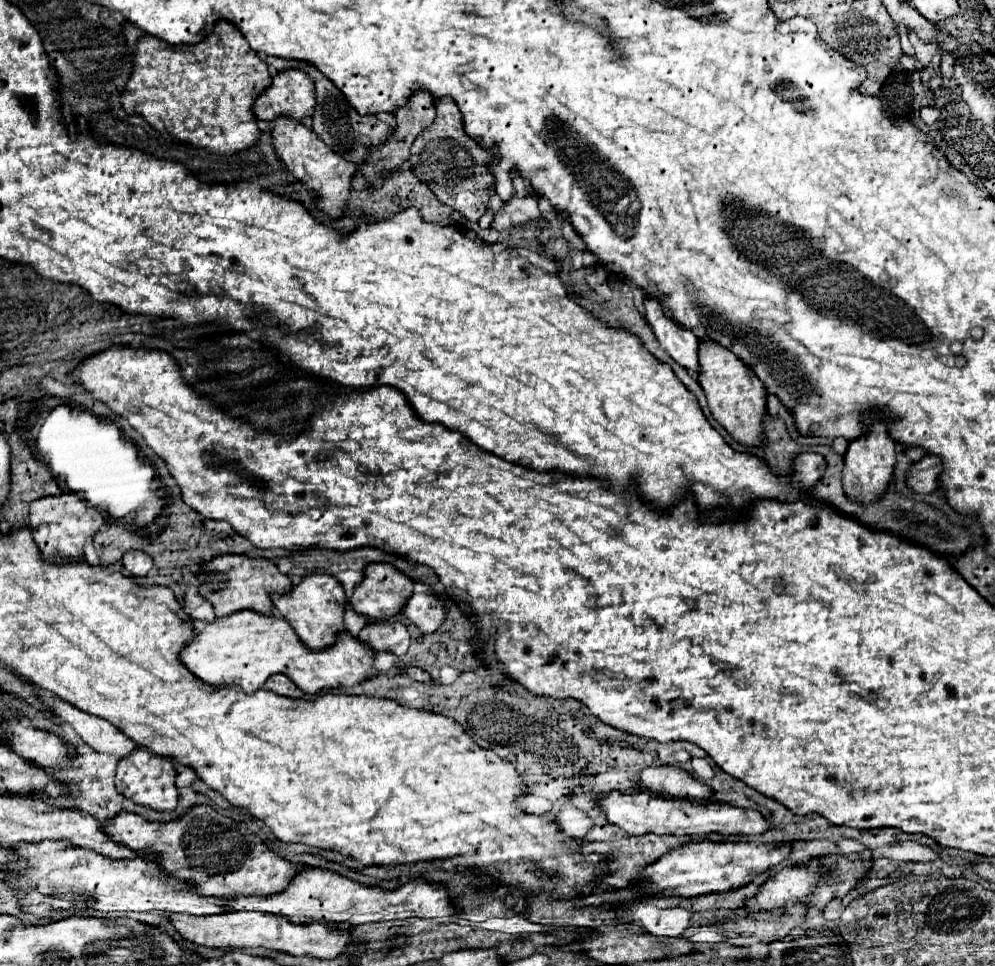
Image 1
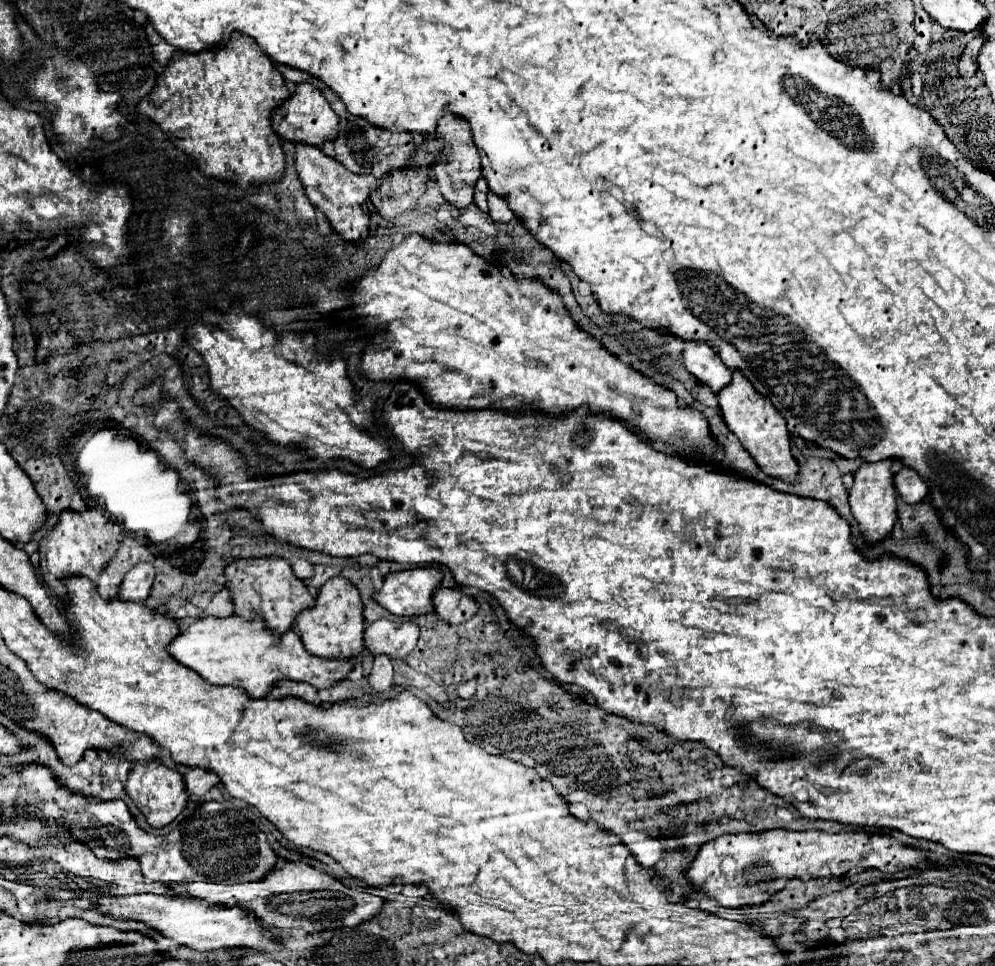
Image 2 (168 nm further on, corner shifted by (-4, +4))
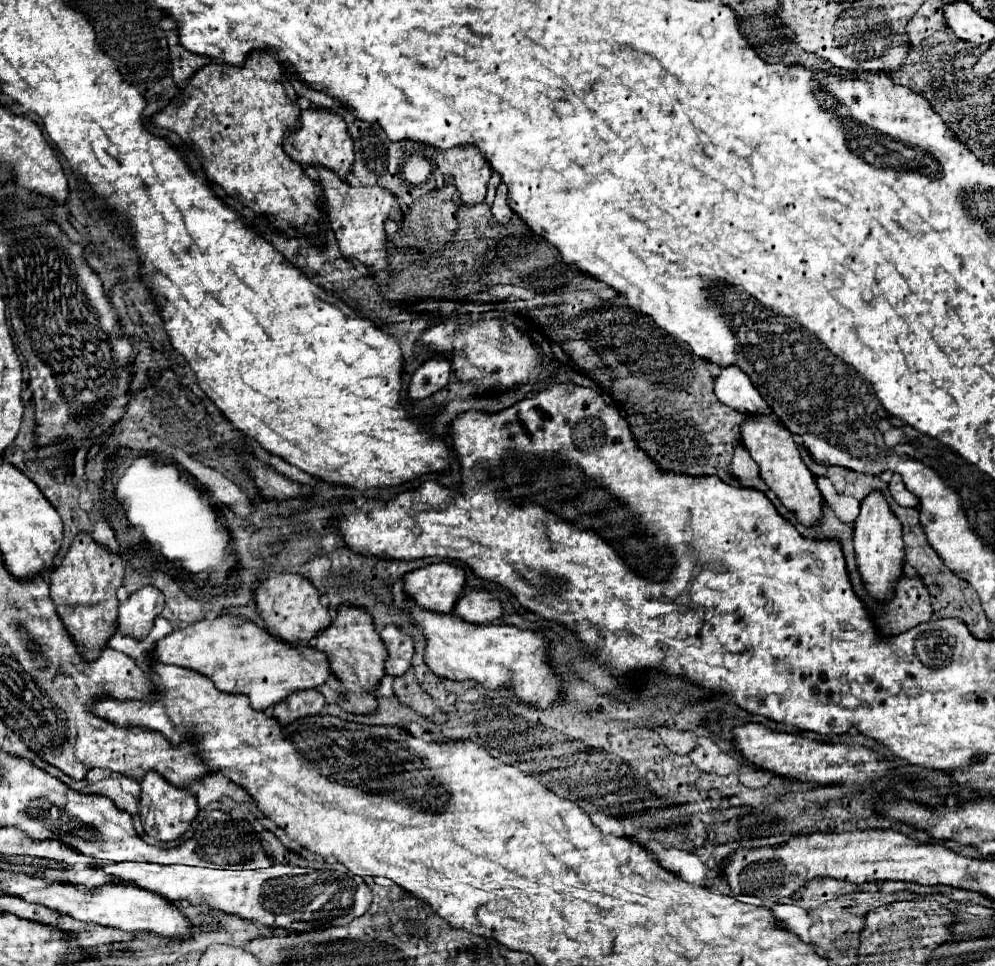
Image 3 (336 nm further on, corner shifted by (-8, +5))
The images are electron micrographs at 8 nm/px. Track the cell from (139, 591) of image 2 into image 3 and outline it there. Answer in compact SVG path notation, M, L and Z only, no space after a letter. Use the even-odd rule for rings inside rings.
M144 587L120 603L118 631L126 637L142 641L148 637L154 619L164 609L164 595L156 587Z

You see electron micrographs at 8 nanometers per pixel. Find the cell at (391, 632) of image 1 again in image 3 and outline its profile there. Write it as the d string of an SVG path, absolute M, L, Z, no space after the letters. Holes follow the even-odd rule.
M386 625L380 631L380 637L388 649L388 659L386 659L386 673L392 677L404 675L410 669L410 659L414 655L414 645L408 635L404 635L400 629L394 625Z

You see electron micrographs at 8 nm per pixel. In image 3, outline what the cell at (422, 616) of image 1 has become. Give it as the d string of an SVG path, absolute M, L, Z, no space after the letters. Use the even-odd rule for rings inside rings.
M466 591L454 609L468 623L494 623L502 619L502 603L488 591Z

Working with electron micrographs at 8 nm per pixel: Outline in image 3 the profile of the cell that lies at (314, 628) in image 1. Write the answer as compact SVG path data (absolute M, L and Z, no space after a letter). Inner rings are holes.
M340 607L336 621L314 639L314 647L326 653L334 677L342 683L338 705L354 715L372 715L378 709L376 687L384 677L384 661L388 657L380 635L374 631L372 617L360 607Z

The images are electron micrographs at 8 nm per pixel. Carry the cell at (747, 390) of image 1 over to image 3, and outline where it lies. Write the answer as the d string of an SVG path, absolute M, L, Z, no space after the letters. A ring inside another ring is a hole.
M750 415L750 419L746 419L742 425L742 443L748 449L750 457L758 463L760 477L776 493L776 497L782 501L782 505L788 511L792 511L802 525L806 525L806 527L818 525L822 519L824 499L816 485L814 475L808 471L808 467L800 459L792 433L786 427L776 425L772 421L772 415L764 415L764 417Z

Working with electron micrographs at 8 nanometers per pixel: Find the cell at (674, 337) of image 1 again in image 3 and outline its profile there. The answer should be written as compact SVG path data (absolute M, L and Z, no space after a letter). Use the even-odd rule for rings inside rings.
M734 365L722 369L722 373L716 377L714 391L724 405L744 415L772 415L772 409L752 385L748 375Z

